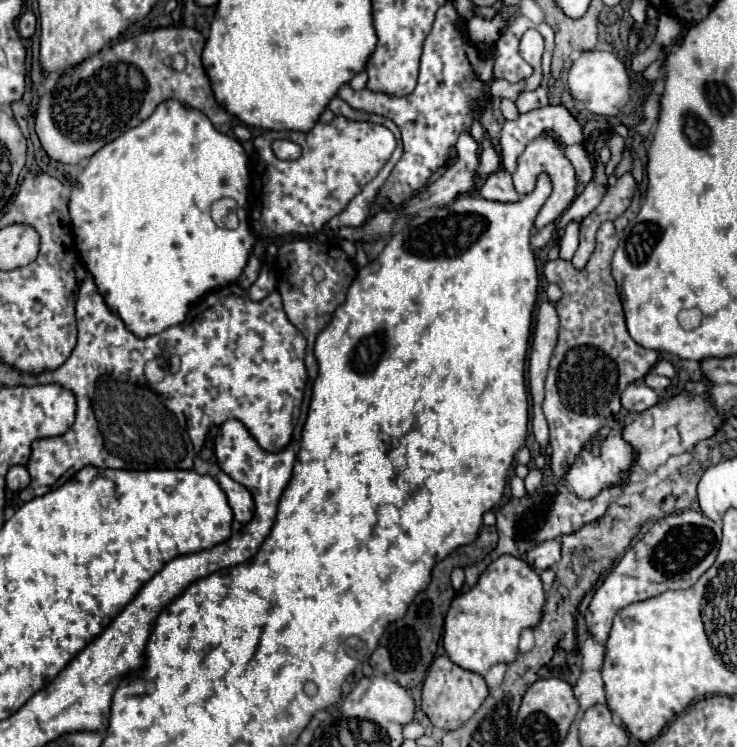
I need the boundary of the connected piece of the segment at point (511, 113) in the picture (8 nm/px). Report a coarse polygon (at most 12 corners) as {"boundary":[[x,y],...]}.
{"boundary":[[502,99],[500,109],[505,120],[520,116],[512,100]]}

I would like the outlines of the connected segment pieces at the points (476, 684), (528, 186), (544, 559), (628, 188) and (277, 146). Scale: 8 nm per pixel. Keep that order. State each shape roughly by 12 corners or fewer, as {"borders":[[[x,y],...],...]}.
{"borders":[[[432,661],[422,711],[456,729],[474,715],[488,687],[482,675]],[[540,135],[518,157],[514,187],[532,193],[546,173],[554,189],[536,217],[540,231],[576,195],[574,167],[560,143]],[[560,539],[544,541],[528,551],[526,561],[536,571],[560,561]],[[630,173],[606,187],[602,203],[580,223],[576,269],[588,263],[604,221],[628,209],[636,181]],[[288,139],[272,143],[274,153],[280,159],[298,159],[300,145]]]}

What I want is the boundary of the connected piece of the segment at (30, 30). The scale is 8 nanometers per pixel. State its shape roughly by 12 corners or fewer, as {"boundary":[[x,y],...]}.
{"boundary":[[32,9],[20,15],[18,31],[30,39],[36,29]]}

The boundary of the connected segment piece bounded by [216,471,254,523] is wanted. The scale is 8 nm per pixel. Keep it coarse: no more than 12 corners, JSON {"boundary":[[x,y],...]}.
{"boundary":[[224,471],[216,475],[224,489],[234,519],[248,523],[254,499],[244,485],[236,483]]}

